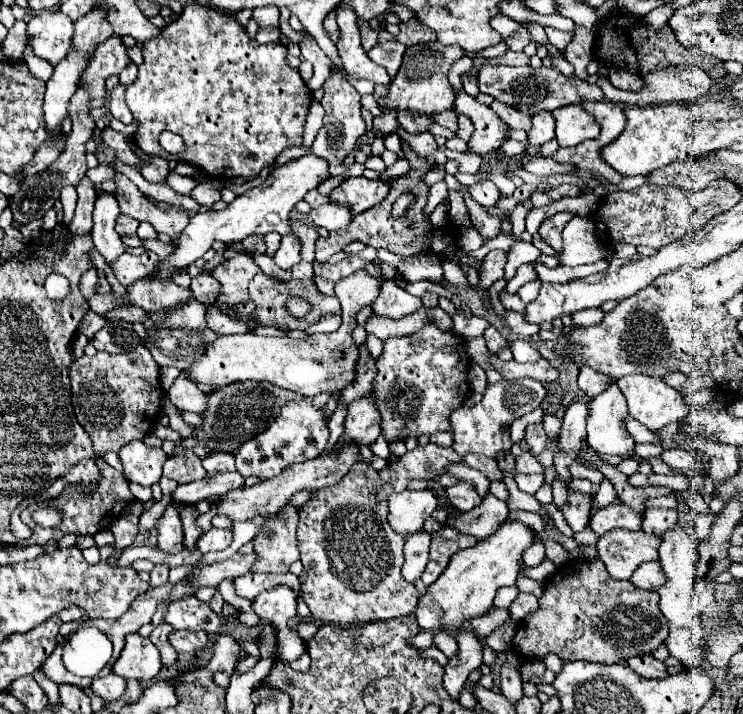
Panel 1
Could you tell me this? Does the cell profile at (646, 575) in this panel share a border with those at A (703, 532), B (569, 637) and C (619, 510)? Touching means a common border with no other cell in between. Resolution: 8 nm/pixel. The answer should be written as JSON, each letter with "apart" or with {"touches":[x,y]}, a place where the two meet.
{"A":"apart","B":{"touches":[641,587]},"C":"apart"}

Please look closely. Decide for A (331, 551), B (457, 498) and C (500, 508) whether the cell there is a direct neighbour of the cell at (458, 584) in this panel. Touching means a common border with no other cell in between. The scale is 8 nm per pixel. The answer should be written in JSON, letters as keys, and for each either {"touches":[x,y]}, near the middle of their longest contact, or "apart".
{"A":{"touches":[416,604]},"B":"apart","C":{"touches":[494,532]}}

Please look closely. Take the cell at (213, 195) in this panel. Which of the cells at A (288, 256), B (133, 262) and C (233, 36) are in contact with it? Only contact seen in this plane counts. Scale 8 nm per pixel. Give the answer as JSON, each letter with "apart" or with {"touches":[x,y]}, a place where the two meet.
{"A":"apart","B":"apart","C":{"touches":[212,177]}}

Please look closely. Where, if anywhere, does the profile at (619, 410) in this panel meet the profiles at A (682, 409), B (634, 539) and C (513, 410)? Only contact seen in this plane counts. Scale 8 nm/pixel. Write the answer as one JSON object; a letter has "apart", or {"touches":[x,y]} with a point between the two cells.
{"A":{"touches":[622,395]},"B":"apart","C":"apart"}

